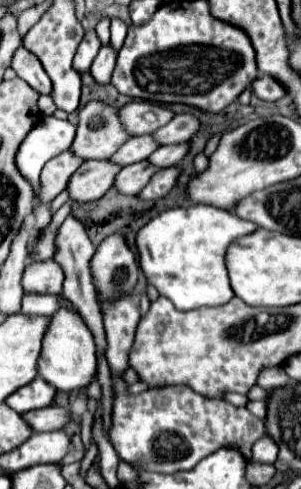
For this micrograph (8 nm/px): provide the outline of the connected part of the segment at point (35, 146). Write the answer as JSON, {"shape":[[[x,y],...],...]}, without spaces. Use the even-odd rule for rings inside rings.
{"shape":[[[43,117],[39,125],[25,137],[23,145],[17,153],[19,171],[27,177],[33,189],[39,189],[39,173],[43,165],[55,155],[67,151],[75,139],[75,125],[69,121],[61,121],[57,117]]]}

